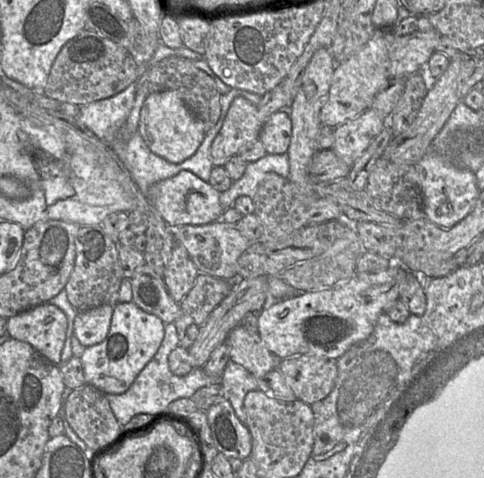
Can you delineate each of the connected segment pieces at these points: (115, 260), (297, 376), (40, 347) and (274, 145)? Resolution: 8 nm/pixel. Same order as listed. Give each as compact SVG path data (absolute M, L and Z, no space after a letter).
M100 224L80 226L76 239L75 263L64 291L70 304L79 312L102 305L118 303L118 292L123 280L117 243Z
M309 355L282 359L278 369L295 398L308 405L327 397L337 377L336 360Z
M42 303L7 319L7 335L31 345L46 361L60 365L67 333L67 317L58 307Z
M287 110L272 114L264 123L259 135L267 154L286 154L292 135L292 123Z

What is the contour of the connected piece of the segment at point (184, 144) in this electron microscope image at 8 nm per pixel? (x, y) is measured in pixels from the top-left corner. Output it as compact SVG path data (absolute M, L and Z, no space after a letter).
M173 90L147 96L140 111L138 133L154 154L174 164L193 156L205 137L203 126L184 103L182 95Z

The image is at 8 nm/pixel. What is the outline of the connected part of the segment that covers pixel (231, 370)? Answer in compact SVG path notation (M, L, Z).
M229 361L220 377L220 384L224 397L231 403L237 418L246 425L244 398L248 392L258 389L255 376L243 366Z

